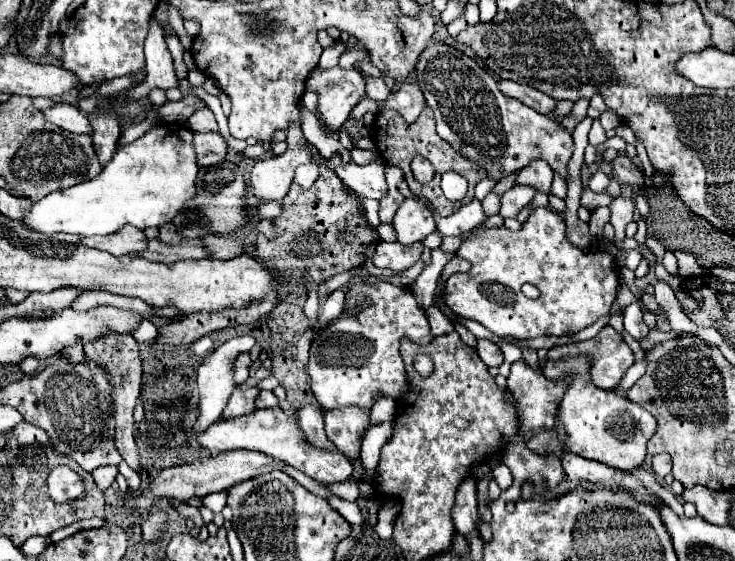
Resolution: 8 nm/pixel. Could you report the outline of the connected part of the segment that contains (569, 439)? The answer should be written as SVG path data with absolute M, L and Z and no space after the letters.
M566 356L558 362L548 360L543 366L543 373L552 380L565 379L570 374L572 386L566 390L560 402L560 410L558 410L557 421L566 432L566 440L562 443L558 439L556 426L551 430L534 434L526 442L526 446L534 450L534 454L553 453L561 459L564 452L572 452L582 458L598 460L598 462L604 462L620 470L634 470L644 462L646 442L656 432L656 418L640 404L634 404L616 392L598 388L590 380L590 358L588 356Z

